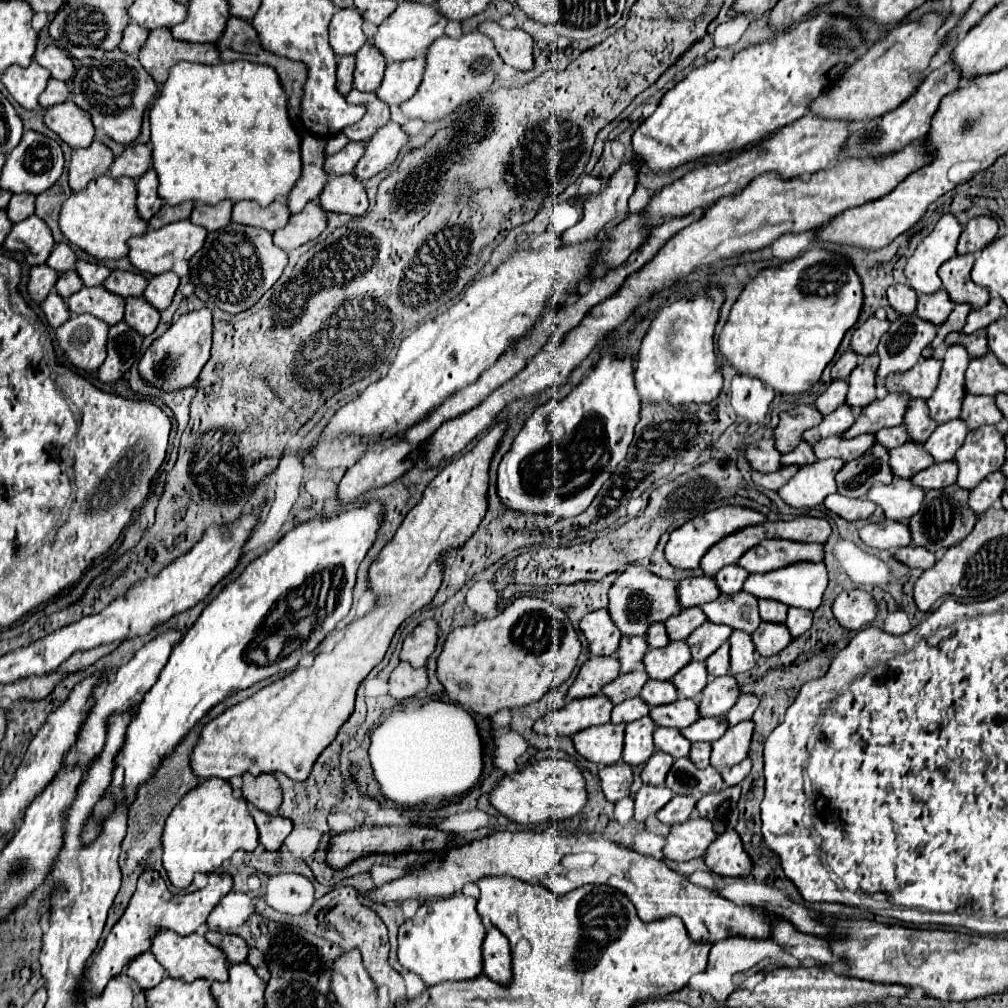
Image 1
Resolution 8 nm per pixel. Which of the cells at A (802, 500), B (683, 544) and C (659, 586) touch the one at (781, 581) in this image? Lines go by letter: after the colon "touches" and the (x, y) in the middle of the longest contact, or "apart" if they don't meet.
A: apart
B: apart
C: apart

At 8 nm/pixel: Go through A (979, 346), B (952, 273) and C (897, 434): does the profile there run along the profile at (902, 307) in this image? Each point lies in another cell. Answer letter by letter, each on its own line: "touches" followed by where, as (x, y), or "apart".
A: apart
B: apart
C: apart

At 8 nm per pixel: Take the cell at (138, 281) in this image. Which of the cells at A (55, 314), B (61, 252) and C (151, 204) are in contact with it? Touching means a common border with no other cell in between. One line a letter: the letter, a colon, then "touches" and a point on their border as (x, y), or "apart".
A: apart
B: apart
C: apart

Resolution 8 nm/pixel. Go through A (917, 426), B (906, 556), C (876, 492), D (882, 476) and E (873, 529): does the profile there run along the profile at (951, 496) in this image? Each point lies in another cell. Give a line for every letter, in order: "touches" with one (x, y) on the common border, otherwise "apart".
A: apart
B: touches (926, 548)
C: touches (919, 508)
D: apart
E: touches (910, 532)

